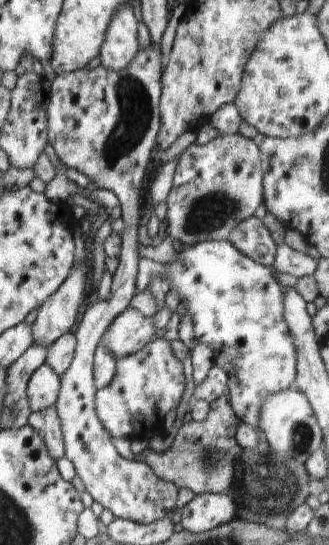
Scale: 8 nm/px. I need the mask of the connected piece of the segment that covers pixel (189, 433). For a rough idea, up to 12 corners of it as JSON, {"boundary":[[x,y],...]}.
{"boundary":[[226,394],[203,422],[183,423],[162,453],[141,454],[156,477],[226,494],[244,456]]}

